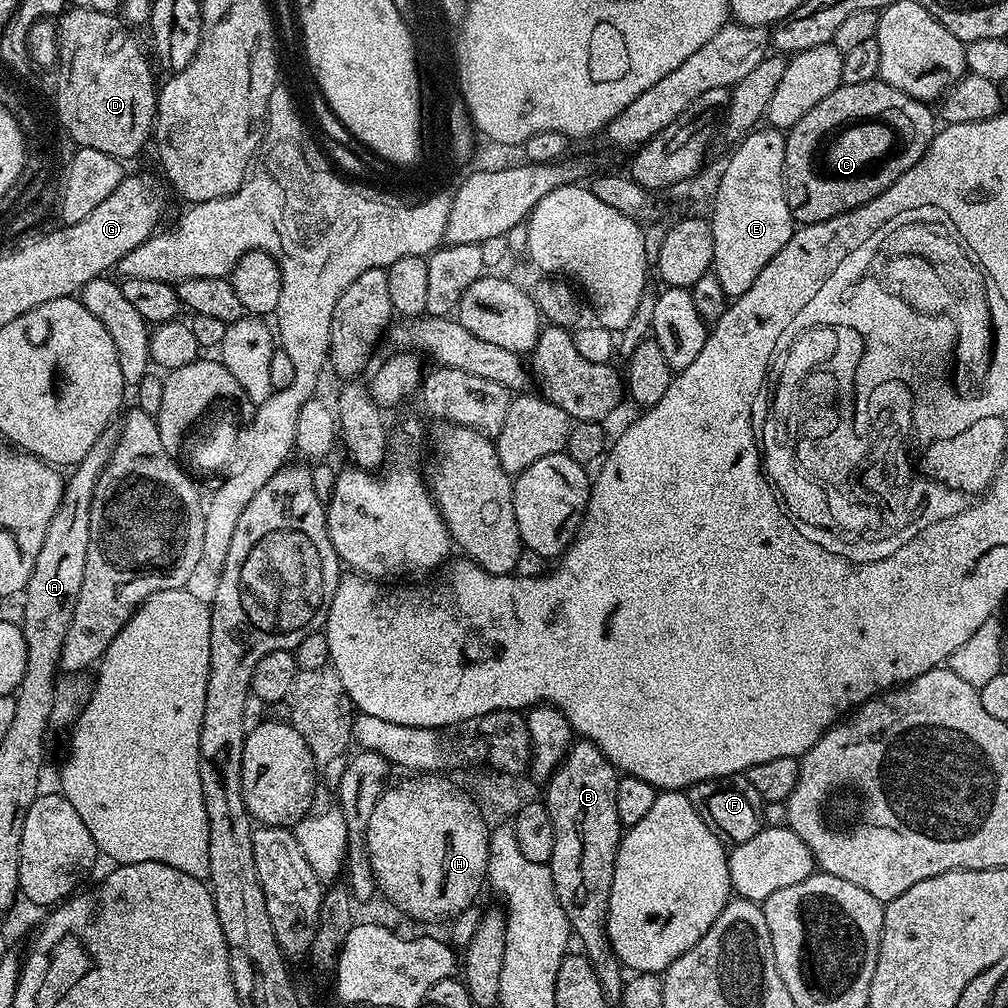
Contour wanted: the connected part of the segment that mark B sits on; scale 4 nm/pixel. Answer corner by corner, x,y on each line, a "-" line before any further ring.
580,738
569,747
564,760
556,767
555,774
546,782
546,788
550,822
554,822
554,854
550,861
554,890
558,894
558,902
562,902
562,910
566,910
566,918
575,939
584,943
583,951
592,961
598,982
602,982
602,994
606,994
609,1005
616,1006
619,1005
626,983
625,969
613,952
612,945
608,943
608,903
614,882
616,851
620,848
622,835
617,805
618,773
616,767
602,754
602,750
598,750
598,746

